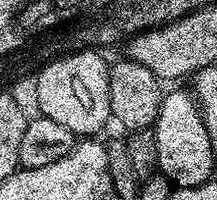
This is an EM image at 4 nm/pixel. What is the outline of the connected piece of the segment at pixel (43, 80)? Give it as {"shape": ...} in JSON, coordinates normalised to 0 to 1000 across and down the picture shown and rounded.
{"shape":[[[456,250],[346,255],[286,270],[180,340],[161,380],[180,570],[304,625],[355,685],[442,685],[461,650],[516,595],[507,545],[507,350],[502,300],[479,300]]]}

